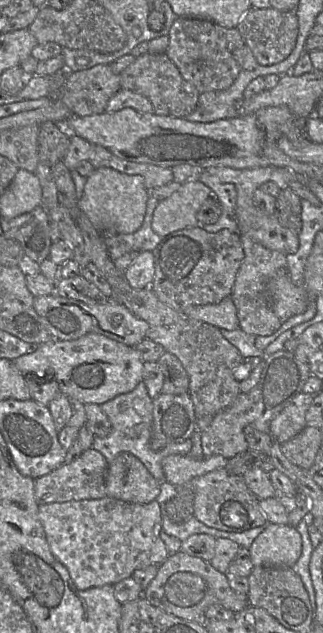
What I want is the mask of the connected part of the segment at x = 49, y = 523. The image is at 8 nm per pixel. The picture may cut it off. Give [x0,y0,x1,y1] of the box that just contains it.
[38,497,171,590]

